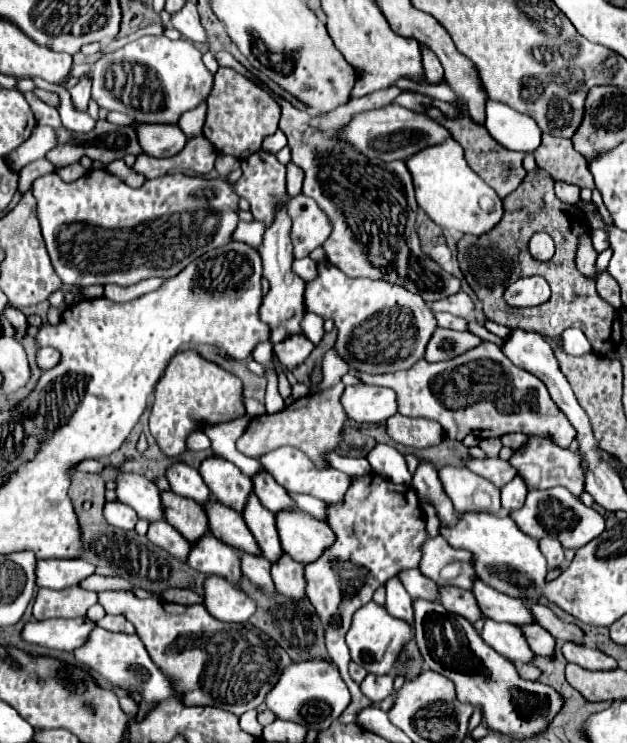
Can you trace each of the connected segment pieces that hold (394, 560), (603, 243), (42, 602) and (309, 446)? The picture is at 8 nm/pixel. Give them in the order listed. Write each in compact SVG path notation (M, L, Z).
M375 473L365 477L353 477L353 487L345 493L345 503L341 507L329 507L329 527L335 531L337 539L317 563L305 567L307 577L307 597L315 607L315 613L325 631L325 647L333 663L339 667L343 681L351 694L349 707L341 713L341 723L353 723L355 713L369 705L369 699L361 693L359 684L347 673L349 647L345 635L351 627L353 613L373 599L373 593L389 577L403 569L415 569L421 561L421 547L429 539L425 529L425 519L417 491L411 485L395 485Z
M595 229L591 231L591 239L593 239L593 247L597 253L601 253L603 249L607 249L609 241L607 241L607 233L603 229Z
M79 585L69 589L47 589L41 587L35 597L33 605L33 617L35 619L73 619L73 617L85 617L87 609L97 603L97 593L85 591Z
M339 383L319 395L307 395L301 397L297 401L293 401L291 405L287 405L283 411L275 413L275 415L259 415L253 417L247 431L237 439L237 449L253 459L259 459L261 455L279 449L279 447L295 447L299 451L303 451L309 459L313 459L315 467L319 469L329 469L329 461L325 459L325 453L337 449L337 445L343 443L345 433L343 433L343 425L347 421L345 409L341 405L341 395L343 395L345 385Z

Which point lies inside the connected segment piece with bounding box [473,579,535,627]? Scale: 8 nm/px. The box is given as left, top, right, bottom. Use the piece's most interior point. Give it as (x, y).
(497, 606)

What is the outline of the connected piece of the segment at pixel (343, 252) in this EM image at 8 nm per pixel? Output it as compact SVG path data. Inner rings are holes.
M399 87L389 91L375 91L367 97L353 99L337 111L311 117L295 109L289 101L277 101L281 107L279 129L285 133L291 161L305 171L303 193L313 197L319 207L333 221L333 231L323 243L327 261L335 263L349 277L389 279L405 289L419 293L427 303L451 297L461 291L461 279L445 273L429 255L423 253L415 229L417 201L413 179L405 161L383 163L381 159L367 159L351 143L343 141L341 131L351 123L355 113L387 107L401 95Z

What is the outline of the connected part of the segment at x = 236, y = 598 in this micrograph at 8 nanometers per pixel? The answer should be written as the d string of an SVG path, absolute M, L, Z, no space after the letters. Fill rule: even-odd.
M209 575L203 581L203 591L203 605L219 621L243 623L255 613L255 603L227 579Z

